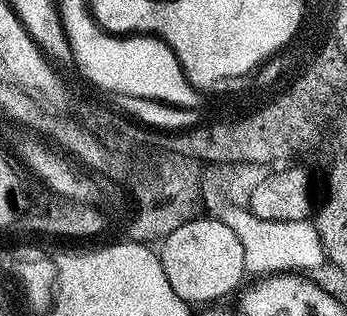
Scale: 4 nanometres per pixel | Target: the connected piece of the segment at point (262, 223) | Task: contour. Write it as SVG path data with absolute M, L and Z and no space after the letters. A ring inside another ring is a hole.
M221 204L219 220L226 222L238 235L238 243L244 248L244 272L256 275L275 275L283 271L312 271L325 264L324 243L320 230L311 220L267 221L258 219L251 211L235 204Z

